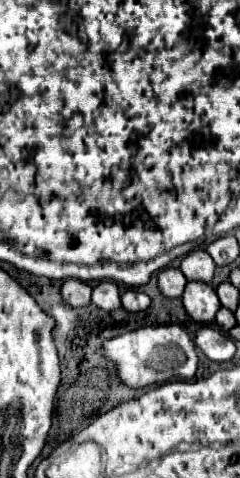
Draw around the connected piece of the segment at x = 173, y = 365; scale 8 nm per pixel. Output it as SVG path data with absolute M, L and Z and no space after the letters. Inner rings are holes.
M148 326L126 332L104 344L104 356L118 364L120 378L130 388L144 388L150 384L168 382L168 378L190 380L198 368L194 342L182 326Z

